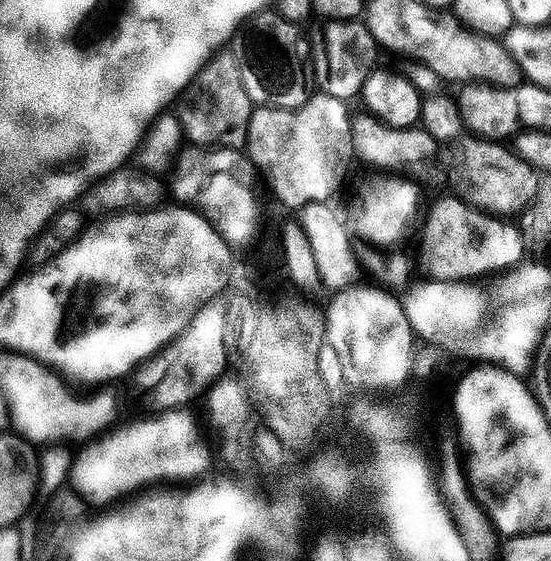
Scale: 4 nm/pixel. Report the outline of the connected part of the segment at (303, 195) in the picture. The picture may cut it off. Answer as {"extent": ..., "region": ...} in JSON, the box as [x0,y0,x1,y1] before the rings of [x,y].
{"extent":[248,94,356,209],"region":[[[313,94],[301,107],[261,106],[248,123],[248,155],[264,174],[273,193],[288,207],[301,209],[314,202],[327,203],[344,183],[356,153],[351,116],[345,100]]]}

